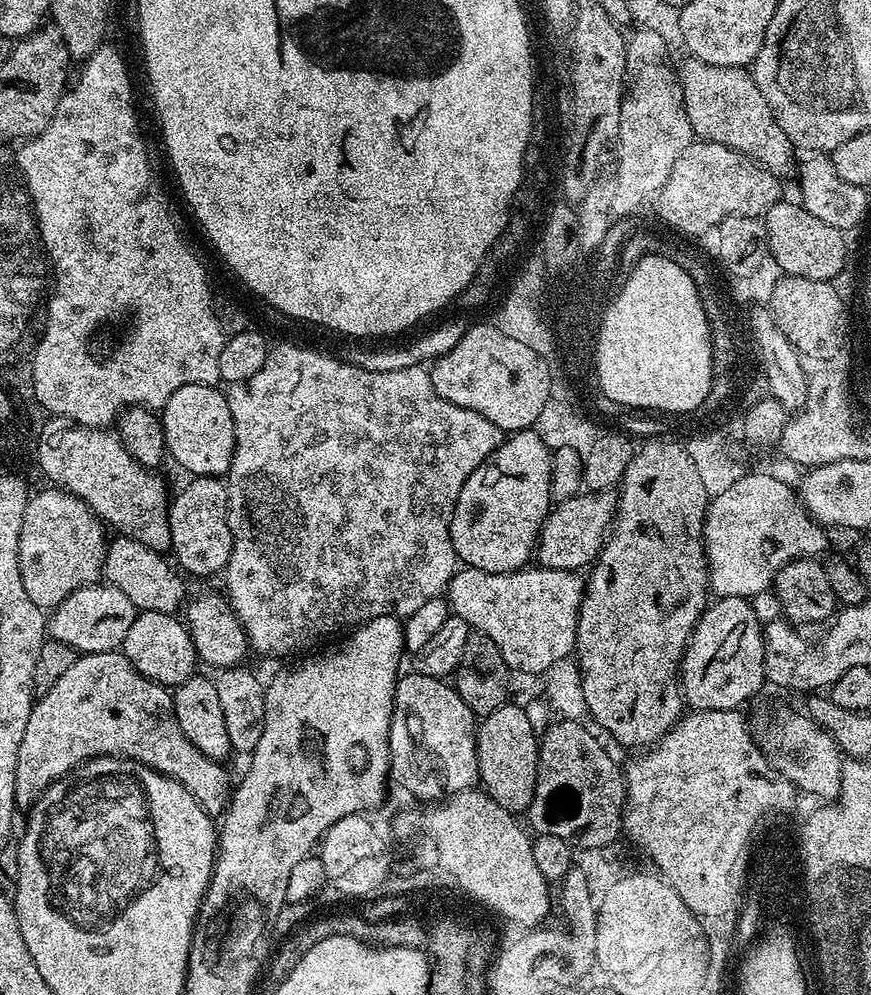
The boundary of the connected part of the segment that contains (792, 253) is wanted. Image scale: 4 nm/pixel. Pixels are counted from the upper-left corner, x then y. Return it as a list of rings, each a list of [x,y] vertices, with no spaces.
[[[781,198],[762,218],[766,226],[768,254],[785,276],[814,278],[815,280],[835,281],[836,275],[848,260],[848,244],[841,229],[829,226],[814,218],[799,202],[791,204],[788,198]]]

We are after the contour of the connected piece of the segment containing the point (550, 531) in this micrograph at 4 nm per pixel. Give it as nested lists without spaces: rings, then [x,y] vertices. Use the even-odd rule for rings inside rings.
[[[581,491],[569,500],[561,500],[549,511],[540,527],[540,536],[536,540],[535,559],[541,568],[566,570],[579,573],[580,568],[587,569],[600,555],[601,548],[616,519],[618,496],[615,491]]]

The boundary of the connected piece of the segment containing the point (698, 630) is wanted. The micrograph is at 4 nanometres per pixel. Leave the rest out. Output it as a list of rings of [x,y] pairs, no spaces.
[[[721,596],[713,599],[708,607],[704,609],[700,616],[700,621],[694,626],[692,637],[689,638],[688,644],[684,648],[684,658],[680,662],[678,669],[678,679],[680,682],[680,691],[683,695],[685,705],[689,709],[705,712],[706,710],[740,710],[743,704],[747,702],[751,696],[756,696],[760,692],[760,687],[765,687],[766,677],[764,675],[764,630],[760,619],[754,614],[751,603],[742,596]]]

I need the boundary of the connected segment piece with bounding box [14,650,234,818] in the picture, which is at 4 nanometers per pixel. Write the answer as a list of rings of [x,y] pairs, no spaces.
[[[123,651],[90,652],[77,655],[74,666],[46,690],[46,694],[33,703],[30,718],[26,721],[26,730],[22,734],[22,746],[18,746],[18,766],[14,766],[14,794],[16,807],[27,810],[40,799],[45,790],[55,780],[60,780],[73,768],[77,768],[86,760],[96,756],[118,756],[126,760],[137,760],[150,766],[155,772],[177,780],[213,818],[223,817],[224,809],[234,787],[228,781],[225,765],[219,760],[206,758],[186,734],[182,734],[182,726],[178,726],[178,718],[174,714],[172,692],[163,684],[146,678],[125,657]]]

